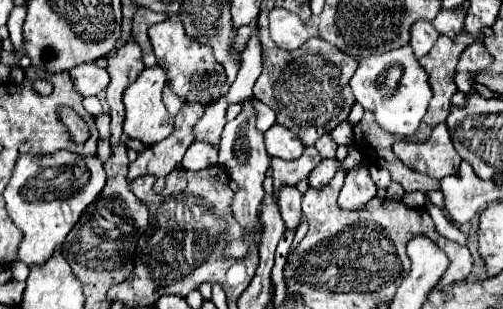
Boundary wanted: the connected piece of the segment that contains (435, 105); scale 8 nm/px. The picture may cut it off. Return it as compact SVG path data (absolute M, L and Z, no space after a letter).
M439 36L435 46L429 50L429 54L421 56L421 66L429 72L431 86L433 86L433 98L429 102L429 110L425 118L421 120L421 126L415 134L411 134L409 142L425 142L431 136L431 130L445 122L451 110L451 96L457 92L457 86L453 82L455 66L459 62L459 54L469 46L469 42L453 42L447 36Z

